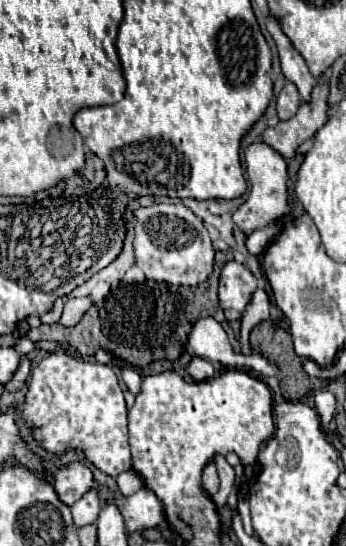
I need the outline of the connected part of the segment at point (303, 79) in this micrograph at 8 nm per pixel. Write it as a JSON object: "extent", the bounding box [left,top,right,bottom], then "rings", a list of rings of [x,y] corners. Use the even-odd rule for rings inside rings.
{"extent":[267,18,317,102],"rings":[[[275,18],[267,20],[267,30],[271,32],[271,36],[277,42],[277,50],[279,50],[279,58],[281,58],[281,70],[285,74],[287,80],[291,80],[297,88],[299,94],[303,98],[303,102],[311,100],[311,90],[317,86],[317,80],[311,76],[303,56],[291,46],[289,38],[281,32],[281,24]]]}

